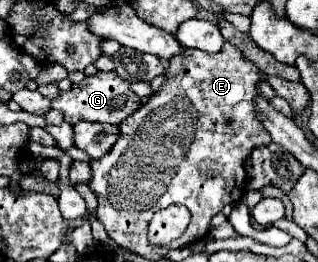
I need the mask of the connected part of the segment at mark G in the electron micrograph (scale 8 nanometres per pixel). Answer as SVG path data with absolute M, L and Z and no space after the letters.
M98 72L96 76L86 76L80 84L74 84L70 92L62 92L60 98L52 100L52 106L60 110L64 120L72 126L80 120L120 124L124 118L138 110L140 98L130 90L130 82L120 78L116 72Z

